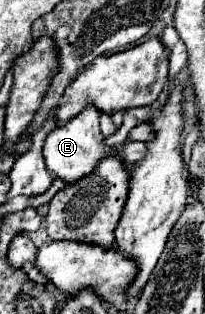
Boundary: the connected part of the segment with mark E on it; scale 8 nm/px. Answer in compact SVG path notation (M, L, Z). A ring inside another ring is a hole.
M87 107L87 109L83 109L81 117L75 117L71 123L67 123L63 127L55 127L47 135L45 145L43 145L45 165L65 185L73 185L73 183L81 181L83 177L87 177L89 173L93 173L97 169L97 165L101 163L101 159L105 159L111 153L109 147L103 145L105 137L101 135L101 129L99 129L99 117L101 117L101 113L95 107Z

